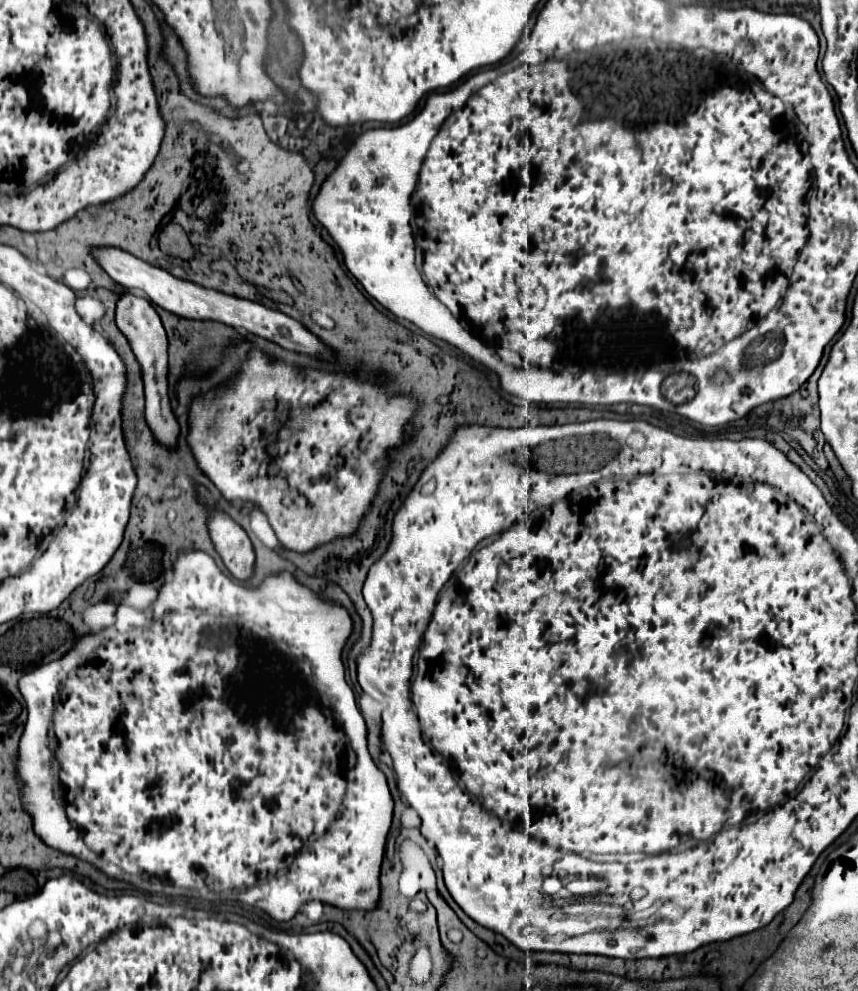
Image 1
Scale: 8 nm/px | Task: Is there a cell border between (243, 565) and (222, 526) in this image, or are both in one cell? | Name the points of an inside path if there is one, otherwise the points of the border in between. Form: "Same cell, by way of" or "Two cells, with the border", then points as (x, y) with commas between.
Same cell, by way of (233, 545)

